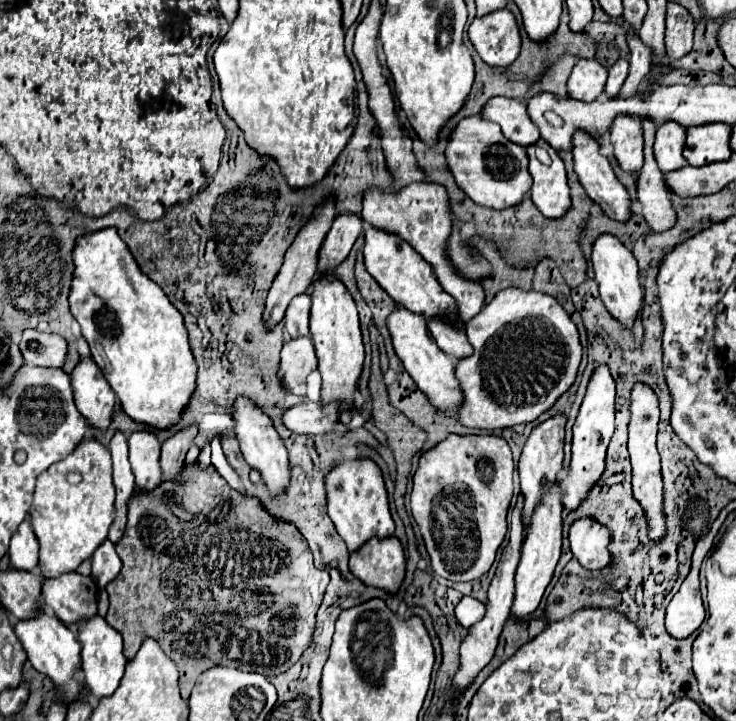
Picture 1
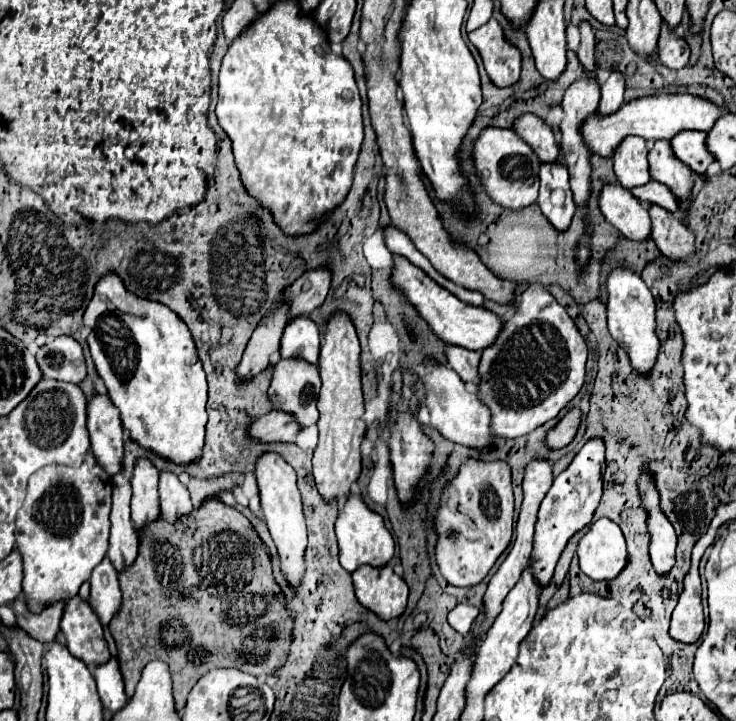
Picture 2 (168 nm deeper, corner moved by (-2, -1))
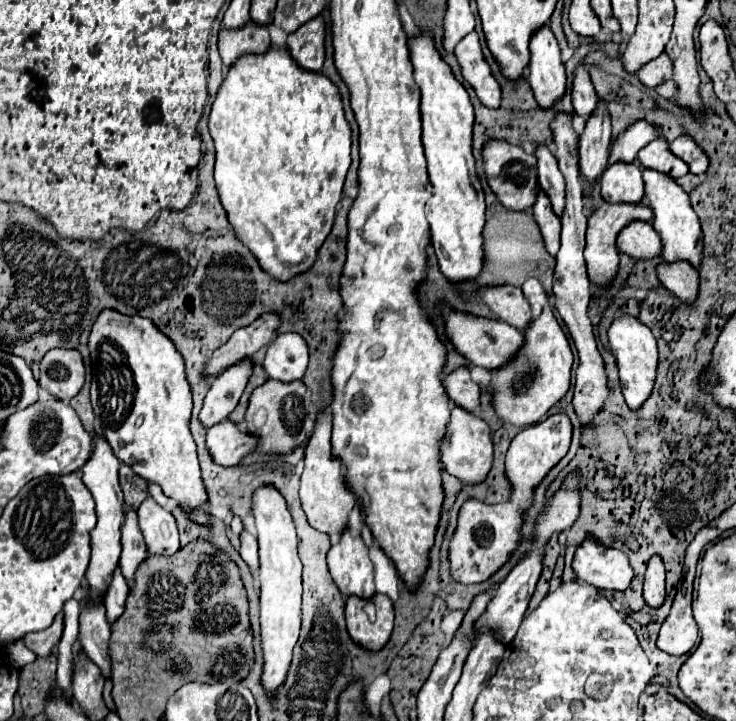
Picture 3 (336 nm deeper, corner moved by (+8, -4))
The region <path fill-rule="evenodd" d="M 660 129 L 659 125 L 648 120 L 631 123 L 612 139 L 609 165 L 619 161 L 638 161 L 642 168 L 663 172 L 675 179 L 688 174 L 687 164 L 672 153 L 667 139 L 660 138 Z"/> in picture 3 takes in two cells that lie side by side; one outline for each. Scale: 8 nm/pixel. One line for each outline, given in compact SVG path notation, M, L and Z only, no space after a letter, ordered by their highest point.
M638 120L627 126L618 137L612 139L609 151L609 165L615 162L625 161L634 163L637 161L638 152L641 148L650 144L651 141L660 138L661 127L652 124L648 120Z
M656 138L641 148L638 152L637 161L642 168L663 172L675 179L689 172L687 164L672 153L670 144L665 138Z

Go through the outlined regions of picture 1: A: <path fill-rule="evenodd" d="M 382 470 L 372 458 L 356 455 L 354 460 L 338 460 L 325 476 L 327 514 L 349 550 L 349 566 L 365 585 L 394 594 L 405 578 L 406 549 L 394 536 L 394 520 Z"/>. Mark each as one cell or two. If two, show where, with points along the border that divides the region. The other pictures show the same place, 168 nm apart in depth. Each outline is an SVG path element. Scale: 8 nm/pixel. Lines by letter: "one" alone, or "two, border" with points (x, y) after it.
A: two, border (393, 534), (391, 533), (383, 537), (372, 536), (360, 547), (349, 553)

